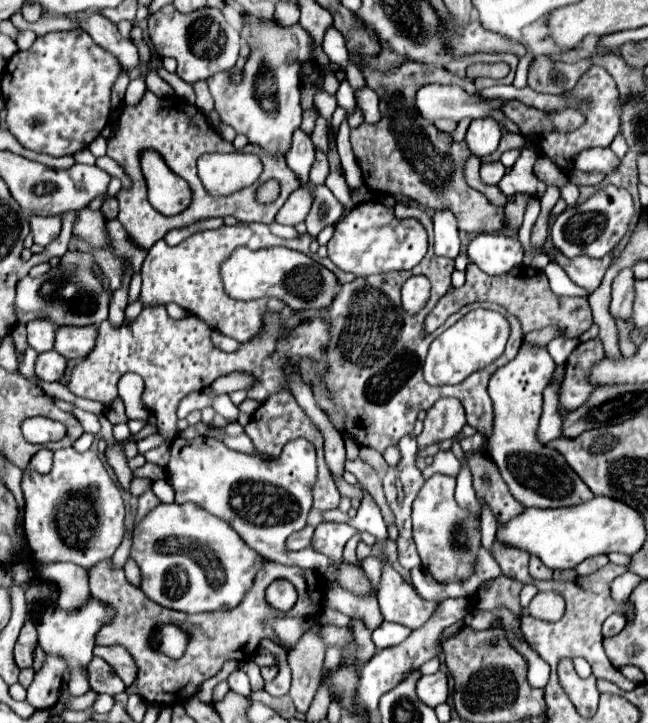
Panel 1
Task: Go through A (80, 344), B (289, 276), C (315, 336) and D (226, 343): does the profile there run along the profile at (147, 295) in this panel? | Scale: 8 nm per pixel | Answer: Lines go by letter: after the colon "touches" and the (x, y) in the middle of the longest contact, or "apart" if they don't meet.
A: apart
B: touches (249, 299)
C: touches (280, 322)
D: touches (227, 335)

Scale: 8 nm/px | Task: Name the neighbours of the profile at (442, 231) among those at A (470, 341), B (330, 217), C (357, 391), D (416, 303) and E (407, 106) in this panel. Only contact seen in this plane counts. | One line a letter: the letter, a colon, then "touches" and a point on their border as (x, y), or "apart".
A: apart
B: apart
C: touches (438, 255)
D: apart
E: touches (453, 215)

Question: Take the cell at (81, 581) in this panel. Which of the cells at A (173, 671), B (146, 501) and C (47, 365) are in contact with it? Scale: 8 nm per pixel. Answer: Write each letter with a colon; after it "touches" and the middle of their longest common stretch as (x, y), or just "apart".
A: touches (88, 582)
B: apart
C: apart

